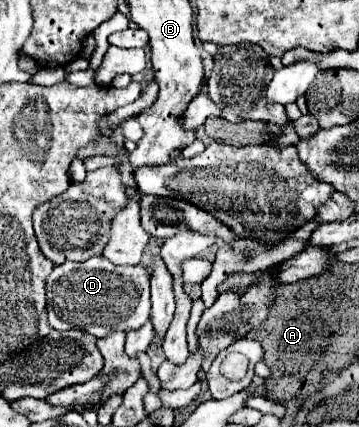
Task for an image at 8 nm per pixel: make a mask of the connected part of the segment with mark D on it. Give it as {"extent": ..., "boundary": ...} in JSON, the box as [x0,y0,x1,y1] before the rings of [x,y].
{"extent":[47,256,151,338],"boundary":[[[93,256],[85,262],[65,262],[55,266],[47,278],[49,324],[55,330],[85,328],[97,338],[111,332],[139,330],[151,316],[149,270],[137,266],[115,266],[105,256]]]}

